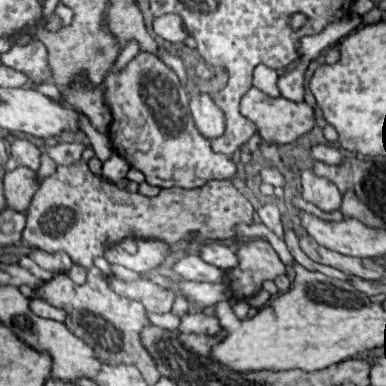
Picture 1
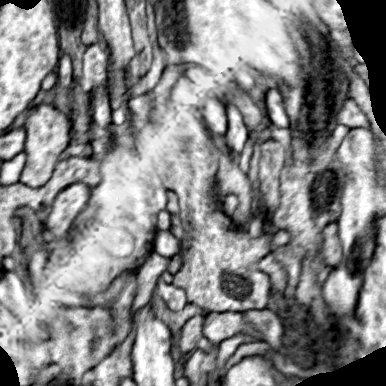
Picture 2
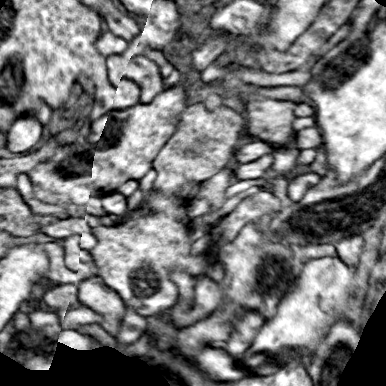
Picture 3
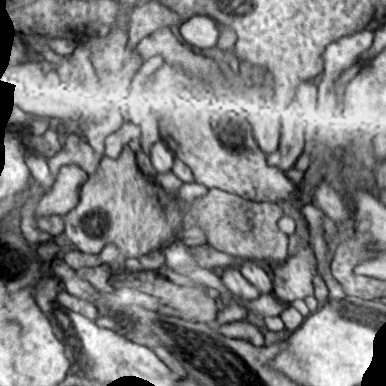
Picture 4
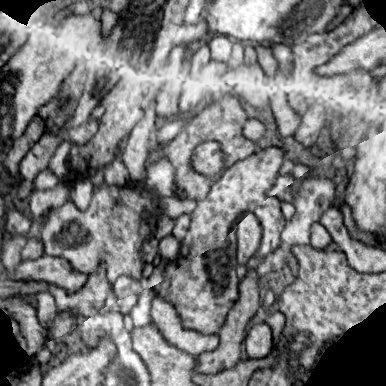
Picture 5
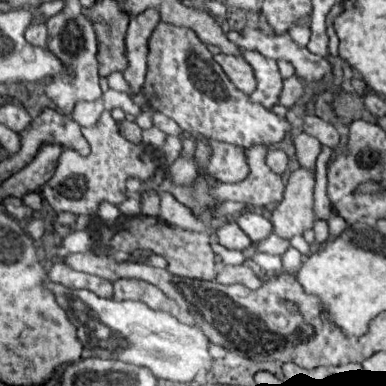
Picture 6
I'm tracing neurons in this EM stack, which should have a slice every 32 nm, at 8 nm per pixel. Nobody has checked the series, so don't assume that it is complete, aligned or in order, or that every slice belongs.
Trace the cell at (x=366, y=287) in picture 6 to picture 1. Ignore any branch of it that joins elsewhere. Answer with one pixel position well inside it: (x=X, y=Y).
(x=327, y=319)

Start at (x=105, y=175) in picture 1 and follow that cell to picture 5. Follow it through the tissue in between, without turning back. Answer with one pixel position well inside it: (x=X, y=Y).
(x=169, y=247)

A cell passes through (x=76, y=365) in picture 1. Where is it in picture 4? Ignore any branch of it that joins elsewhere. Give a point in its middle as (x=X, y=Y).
(x=92, y=351)

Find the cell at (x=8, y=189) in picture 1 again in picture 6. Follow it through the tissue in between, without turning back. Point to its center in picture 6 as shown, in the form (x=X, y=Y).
(x=43, y=167)

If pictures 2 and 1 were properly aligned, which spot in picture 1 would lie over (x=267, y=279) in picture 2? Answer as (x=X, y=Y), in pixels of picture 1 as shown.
(x=48, y=251)

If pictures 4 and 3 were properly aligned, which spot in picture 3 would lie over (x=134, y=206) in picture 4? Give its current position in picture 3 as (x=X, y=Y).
(x=140, y=241)

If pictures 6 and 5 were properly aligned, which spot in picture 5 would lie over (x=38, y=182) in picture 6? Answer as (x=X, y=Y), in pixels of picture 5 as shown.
(x=45, y=259)

